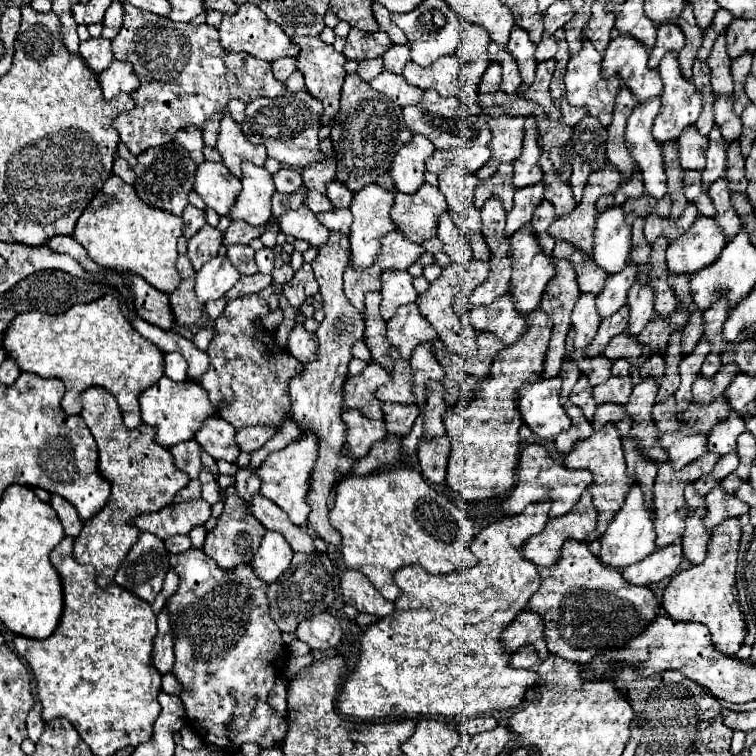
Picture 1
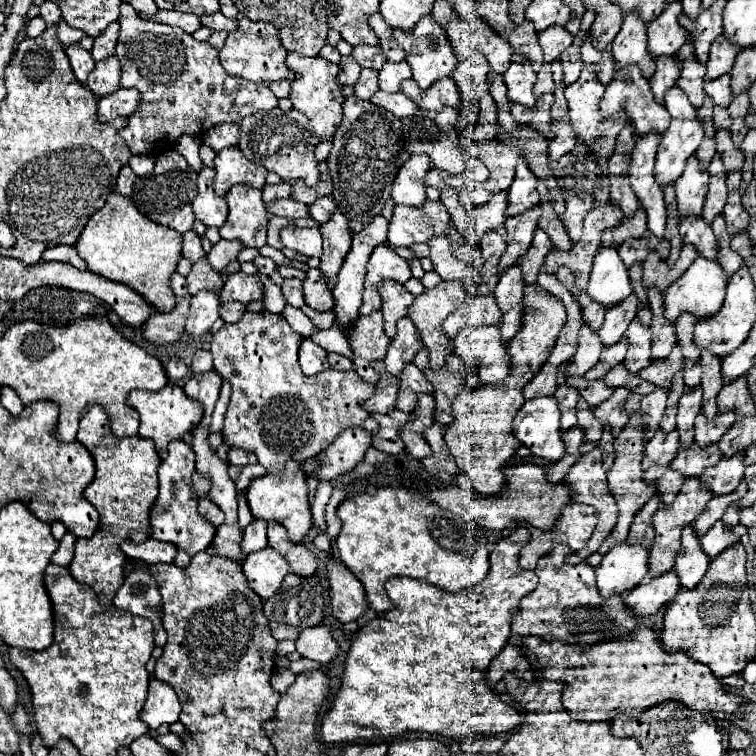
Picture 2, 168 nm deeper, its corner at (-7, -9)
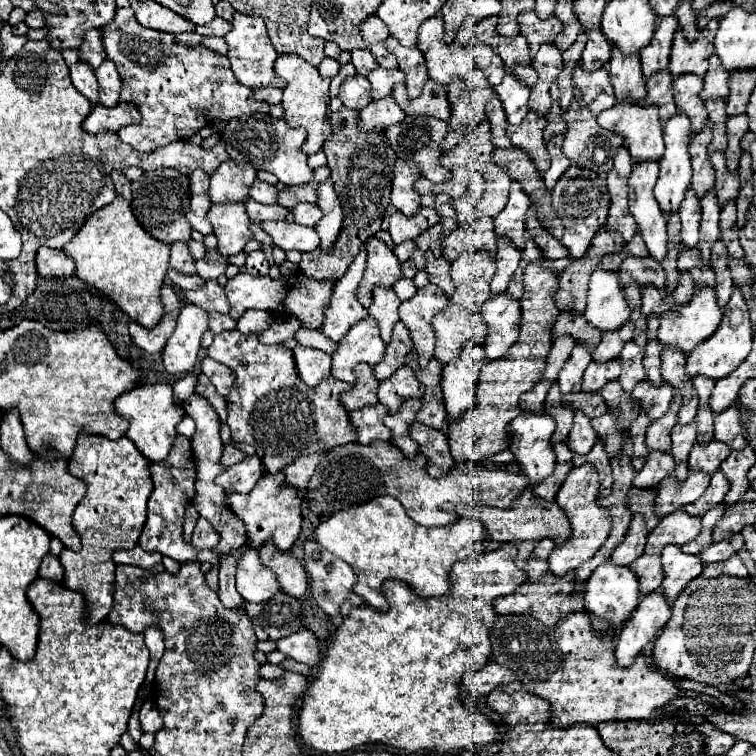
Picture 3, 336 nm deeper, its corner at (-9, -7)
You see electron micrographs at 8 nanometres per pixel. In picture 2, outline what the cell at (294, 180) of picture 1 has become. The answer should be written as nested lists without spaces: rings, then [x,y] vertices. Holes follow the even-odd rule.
[[[281,182],[275,186],[265,184],[263,186],[263,200],[265,204],[271,204],[273,200],[281,200],[281,198],[289,198],[291,196],[291,184],[289,182]]]

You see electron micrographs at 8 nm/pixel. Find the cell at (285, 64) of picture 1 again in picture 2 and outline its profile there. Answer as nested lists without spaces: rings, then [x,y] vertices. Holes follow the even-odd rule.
[[[275,80],[275,82],[271,82],[269,84],[269,88],[273,90],[273,94],[277,96],[277,98],[287,98],[289,96],[289,88],[291,88],[291,80]]]

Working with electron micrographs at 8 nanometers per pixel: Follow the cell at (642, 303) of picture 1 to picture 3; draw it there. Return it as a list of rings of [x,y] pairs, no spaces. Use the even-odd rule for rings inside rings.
[[[633,340],[625,344],[621,356],[621,378],[619,384],[623,386],[623,390],[627,394],[631,394],[631,390],[635,388],[635,384],[639,384],[641,380],[645,380],[645,368],[643,368],[643,348],[639,348]]]

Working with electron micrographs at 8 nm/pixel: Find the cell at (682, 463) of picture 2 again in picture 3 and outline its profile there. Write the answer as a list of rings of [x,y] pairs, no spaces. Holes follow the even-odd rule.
[[[689,472],[685,482],[677,482],[675,478],[663,480],[657,488],[655,498],[655,514],[659,518],[679,510],[681,506],[687,506],[701,498],[705,488],[709,486],[709,476],[703,472]]]

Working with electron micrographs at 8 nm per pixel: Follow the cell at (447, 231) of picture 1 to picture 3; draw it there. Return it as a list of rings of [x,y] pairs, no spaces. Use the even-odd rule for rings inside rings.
[[[431,250],[425,252],[425,260],[427,260],[427,274],[429,274],[429,280],[431,284],[439,286],[443,290],[445,296],[451,296],[453,294],[453,282],[451,282],[451,276],[449,276],[449,262],[445,258],[437,258],[433,256]]]

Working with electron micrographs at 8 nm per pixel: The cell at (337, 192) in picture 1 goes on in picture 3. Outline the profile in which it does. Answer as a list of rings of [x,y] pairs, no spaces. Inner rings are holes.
[[[299,204],[291,212],[295,216],[295,222],[299,222],[303,226],[315,226],[321,218],[321,210],[315,204]]]

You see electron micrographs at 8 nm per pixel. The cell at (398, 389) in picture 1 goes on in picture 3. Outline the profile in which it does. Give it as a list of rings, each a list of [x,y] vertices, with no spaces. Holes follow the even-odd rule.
[[[365,364],[355,366],[355,376],[357,376],[357,382],[353,384],[351,390],[347,390],[339,396],[339,402],[347,410],[357,410],[357,408],[363,408],[363,406],[377,404],[379,380],[373,376],[371,366],[365,366]]]

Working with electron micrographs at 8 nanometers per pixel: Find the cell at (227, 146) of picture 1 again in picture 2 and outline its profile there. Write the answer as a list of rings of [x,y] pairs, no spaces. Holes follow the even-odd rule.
[[[237,146],[223,148],[215,156],[215,182],[213,188],[217,194],[225,196],[235,184],[249,184],[255,188],[263,188],[267,180],[267,168],[261,168],[261,164],[253,164],[251,160],[245,160],[241,156],[241,150]]]

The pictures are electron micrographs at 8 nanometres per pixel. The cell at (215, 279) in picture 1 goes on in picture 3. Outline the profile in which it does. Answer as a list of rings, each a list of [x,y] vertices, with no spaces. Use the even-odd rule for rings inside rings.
[[[195,304],[181,308],[177,328],[163,348],[163,366],[169,374],[187,374],[197,362],[201,334],[207,330],[207,312]]]

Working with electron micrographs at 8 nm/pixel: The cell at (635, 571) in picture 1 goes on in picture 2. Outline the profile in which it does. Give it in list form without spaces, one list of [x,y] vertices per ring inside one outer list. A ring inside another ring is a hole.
[[[669,570],[629,590],[627,594],[623,594],[623,600],[637,616],[649,616],[649,614],[655,614],[659,606],[669,604],[677,592],[679,592],[677,574]]]

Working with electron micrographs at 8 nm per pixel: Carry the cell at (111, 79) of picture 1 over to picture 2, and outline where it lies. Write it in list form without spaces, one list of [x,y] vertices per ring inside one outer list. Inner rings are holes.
[[[117,88],[117,92],[111,92],[109,96],[103,96],[99,100],[99,122],[113,120],[117,116],[129,116],[139,106],[139,92],[135,88]]]

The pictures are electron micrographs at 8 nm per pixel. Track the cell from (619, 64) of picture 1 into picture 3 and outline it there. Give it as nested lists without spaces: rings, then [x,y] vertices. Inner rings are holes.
[[[615,104],[597,116],[597,124],[625,138],[635,164],[663,156],[663,124],[655,106]]]

